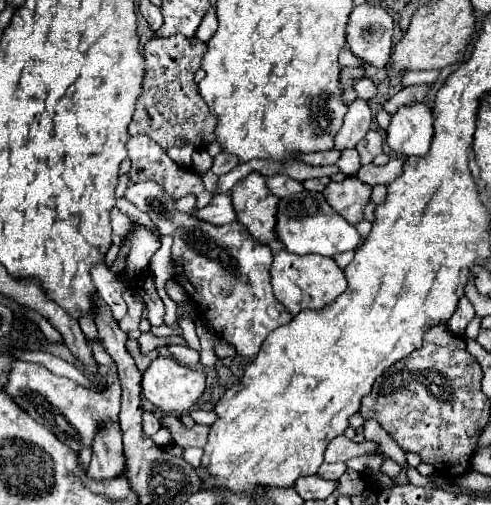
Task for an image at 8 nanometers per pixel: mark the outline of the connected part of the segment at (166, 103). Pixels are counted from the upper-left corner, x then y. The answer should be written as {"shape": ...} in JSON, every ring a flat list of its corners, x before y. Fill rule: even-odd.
{"shape":[[156,37,144,45,144,63,146,79,142,81,142,95,138,97,128,135,150,135,160,147,168,149,176,145,176,139,182,137,192,143,196,149,206,149,214,141,216,119,210,117,206,103,198,93,194,83,194,73,200,67,206,43,196,37]]}

